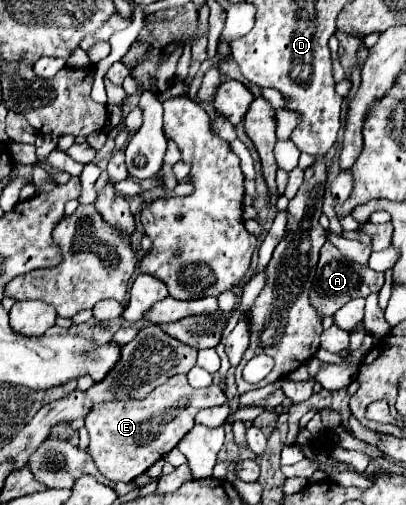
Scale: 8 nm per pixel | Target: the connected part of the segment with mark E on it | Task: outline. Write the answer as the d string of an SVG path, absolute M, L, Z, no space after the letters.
M174 375L142 401L128 399L96 403L86 415L86 429L90 433L90 455L94 457L94 463L104 477L128 483L178 445L178 441L194 427L194 417L200 409L216 407L224 401L226 395L218 385L194 389L188 383L186 375Z

